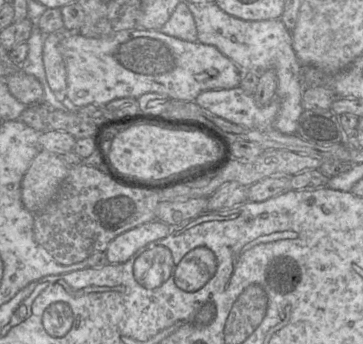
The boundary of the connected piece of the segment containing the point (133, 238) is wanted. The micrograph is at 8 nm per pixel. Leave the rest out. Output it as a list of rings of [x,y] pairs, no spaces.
[[[153,220],[136,226],[115,237],[106,248],[110,264],[126,262],[135,252],[152,241],[166,237],[171,226],[160,220]]]

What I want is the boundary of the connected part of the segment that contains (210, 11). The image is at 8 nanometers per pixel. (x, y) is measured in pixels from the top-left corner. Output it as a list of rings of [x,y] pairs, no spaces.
[[[186,2],[197,30],[197,41],[216,47],[234,62],[243,72],[261,76],[266,70],[274,69],[278,77],[276,97],[281,107],[274,121],[274,128],[284,134],[297,132],[298,120],[303,113],[302,65],[292,46],[292,35],[281,19],[245,21],[233,17],[213,3],[194,4]]]

